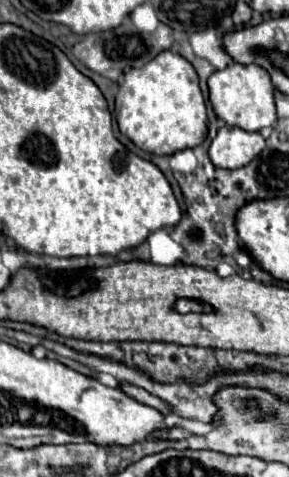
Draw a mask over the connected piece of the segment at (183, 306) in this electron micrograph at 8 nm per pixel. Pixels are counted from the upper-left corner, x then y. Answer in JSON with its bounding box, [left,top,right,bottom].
[173,297,213,313]

